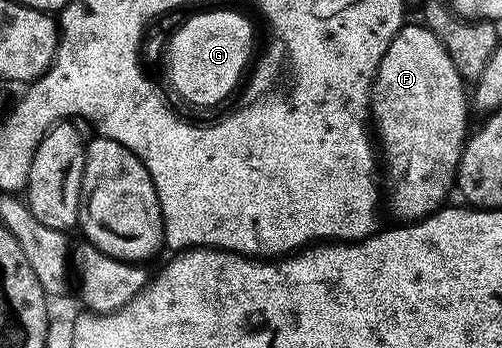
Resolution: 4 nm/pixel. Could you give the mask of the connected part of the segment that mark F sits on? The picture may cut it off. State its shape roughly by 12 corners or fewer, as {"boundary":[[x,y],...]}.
{"boundary":[[402,24],[371,125],[389,209],[446,204],[471,101],[445,44]]}

